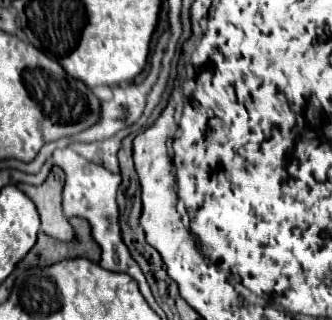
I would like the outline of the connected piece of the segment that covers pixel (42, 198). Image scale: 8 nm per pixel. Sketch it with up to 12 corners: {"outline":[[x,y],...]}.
{"outline":[[55,165],[43,185],[17,183],[41,215],[41,231],[71,241],[61,211],[63,171]]}

